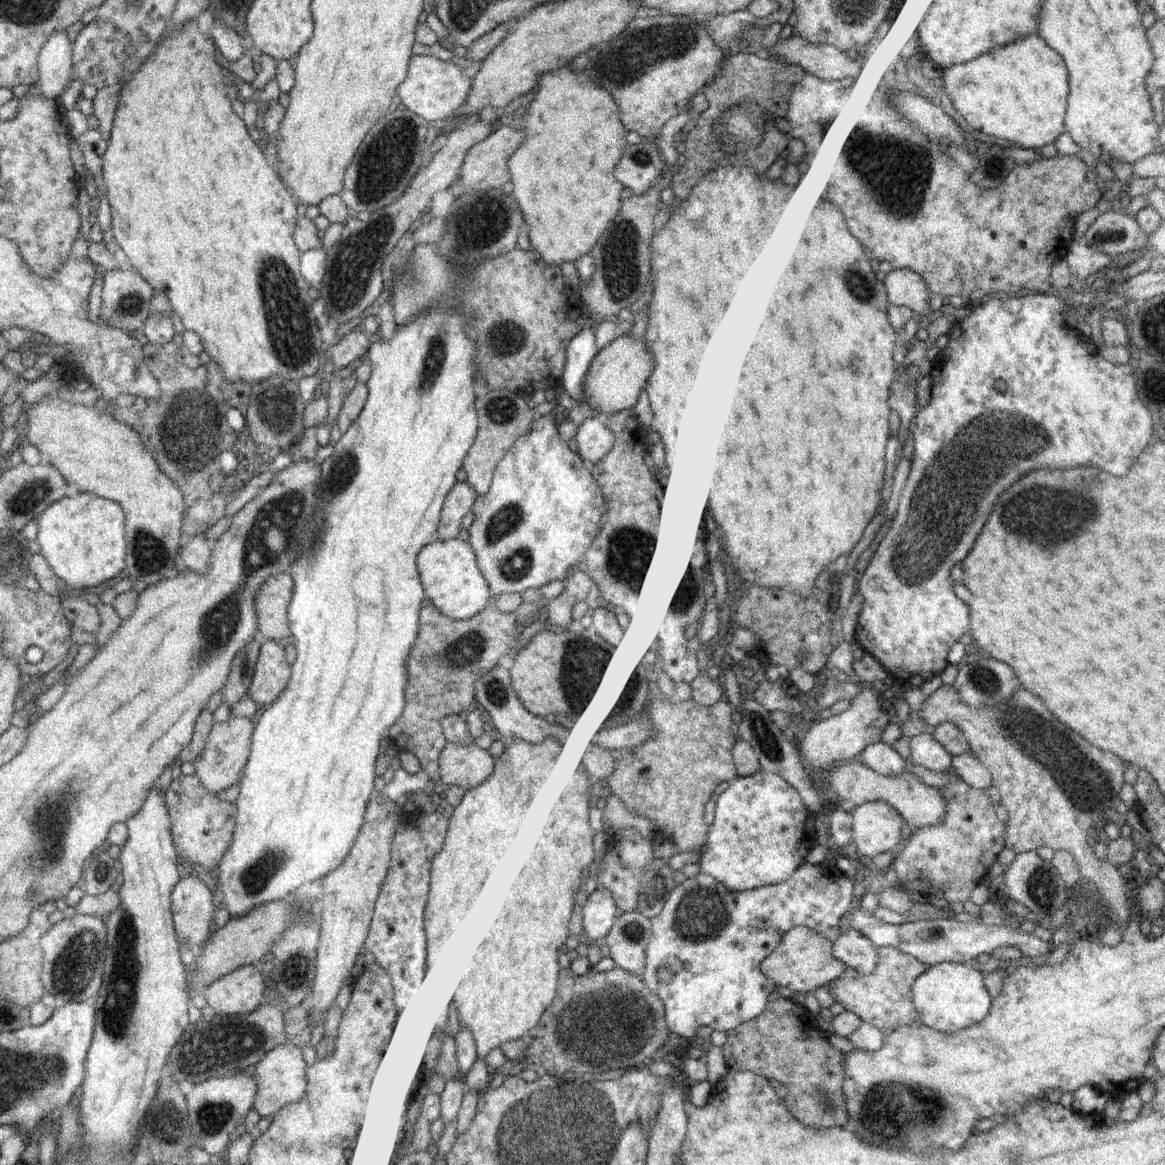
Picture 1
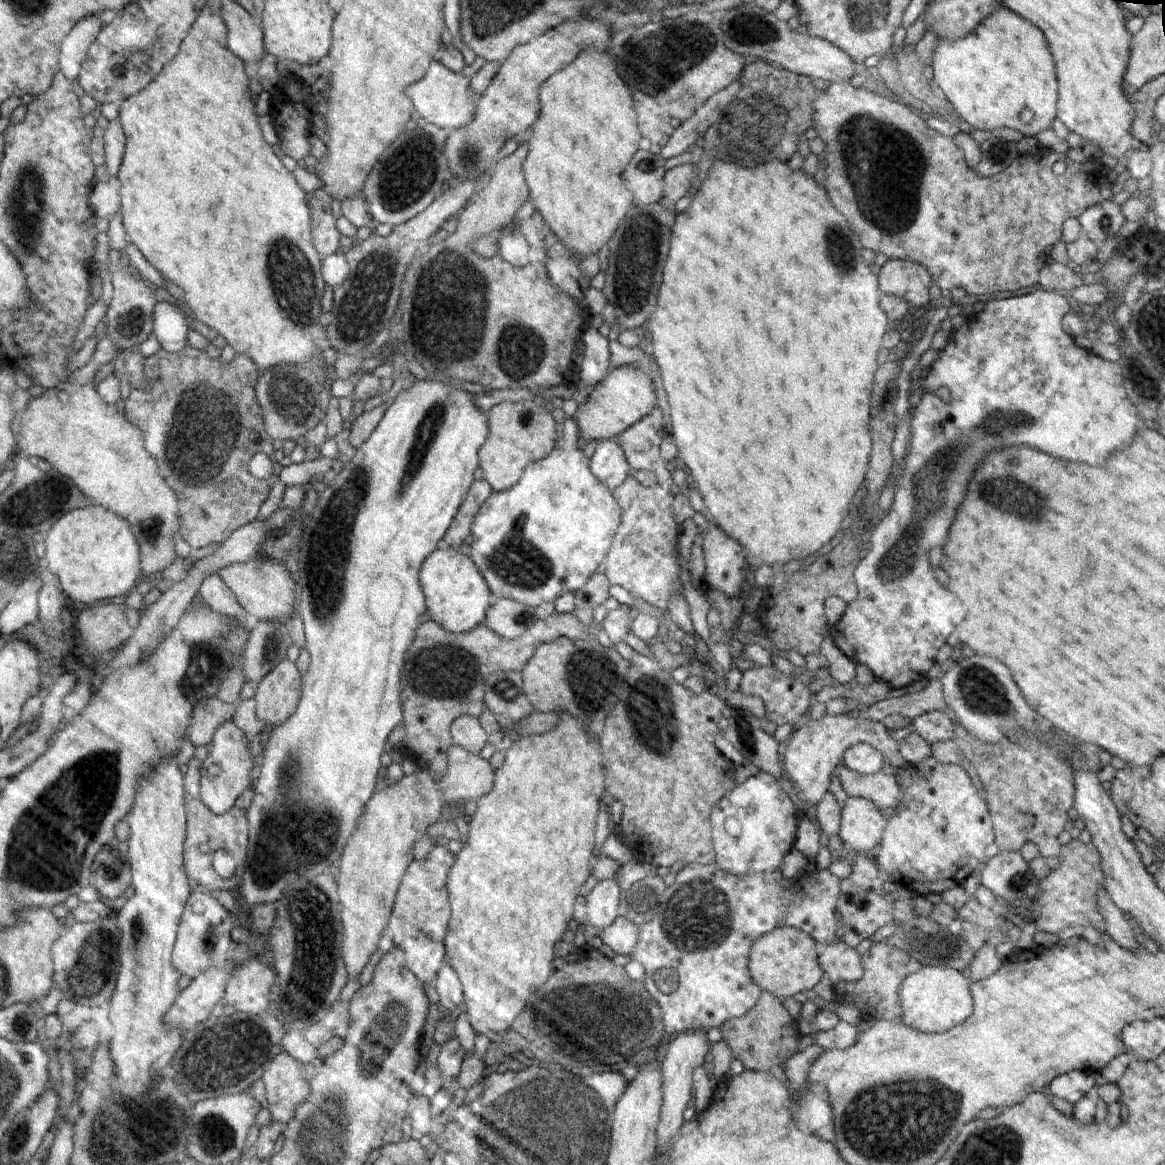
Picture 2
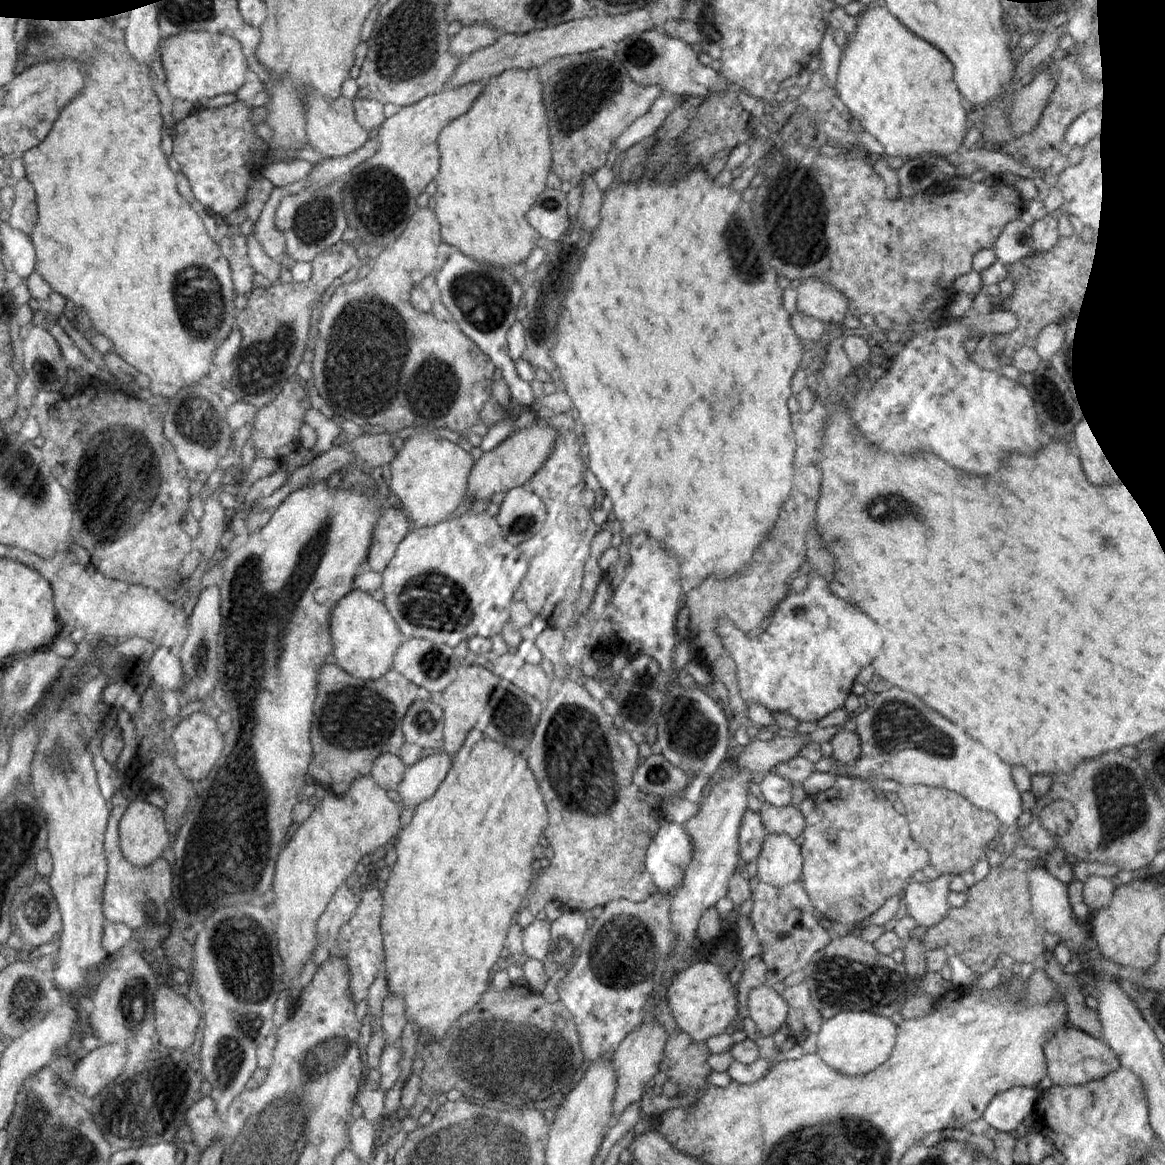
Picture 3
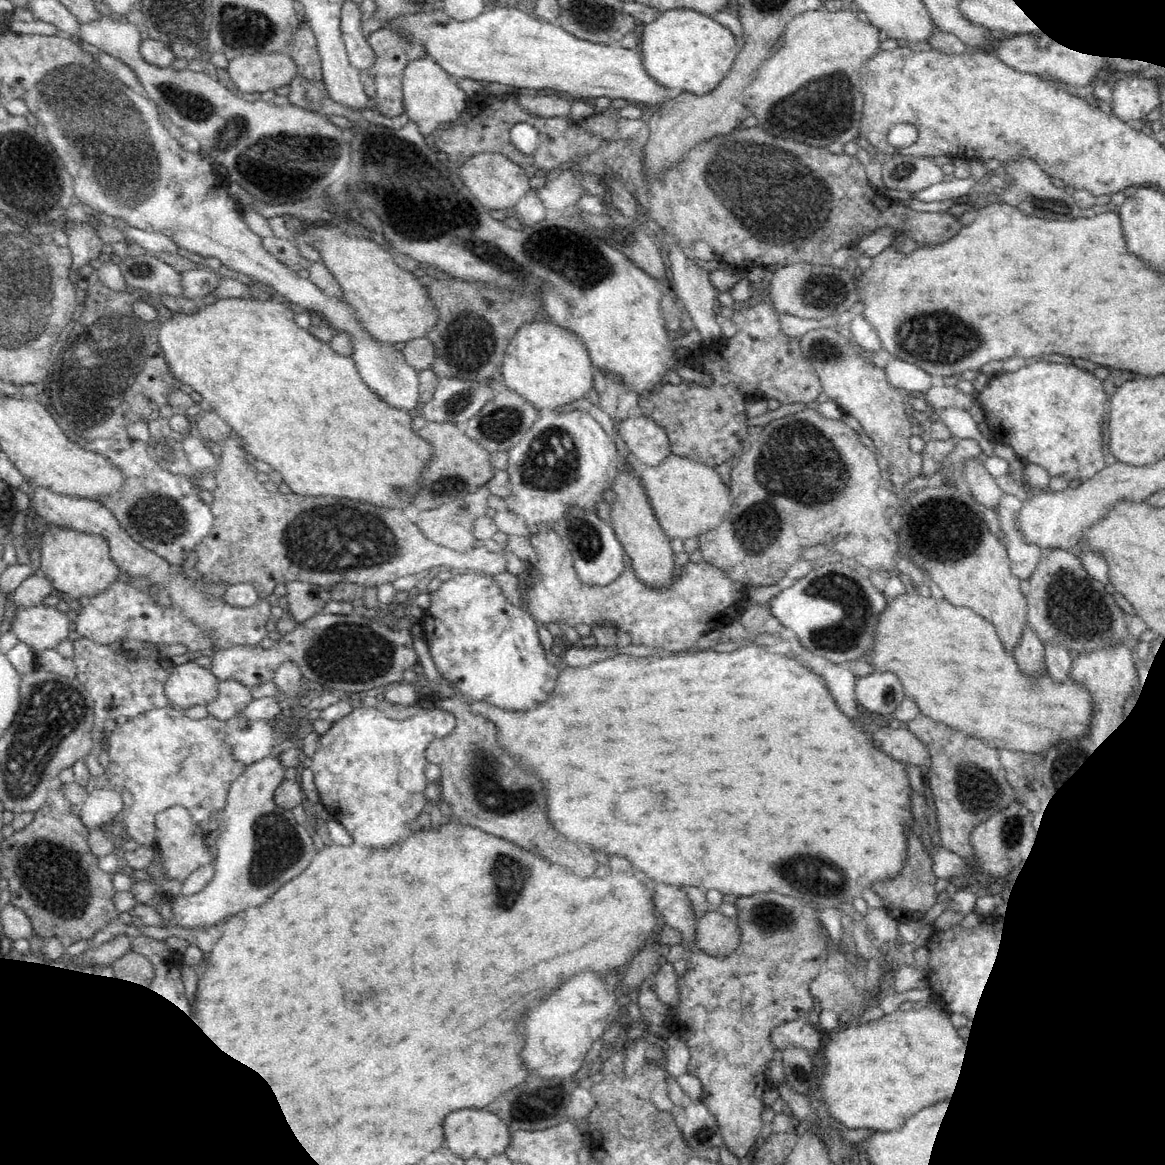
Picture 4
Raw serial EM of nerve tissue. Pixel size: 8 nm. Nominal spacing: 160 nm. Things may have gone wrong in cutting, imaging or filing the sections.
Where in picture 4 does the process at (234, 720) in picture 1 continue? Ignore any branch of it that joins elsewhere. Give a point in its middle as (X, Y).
(429, 98)

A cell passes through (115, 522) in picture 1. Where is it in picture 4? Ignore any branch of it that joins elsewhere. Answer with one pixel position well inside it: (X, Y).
(685, 51)

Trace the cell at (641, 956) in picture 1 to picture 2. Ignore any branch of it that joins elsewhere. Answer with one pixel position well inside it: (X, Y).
(622, 937)

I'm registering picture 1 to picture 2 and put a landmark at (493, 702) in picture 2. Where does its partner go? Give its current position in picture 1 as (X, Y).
(483, 698)

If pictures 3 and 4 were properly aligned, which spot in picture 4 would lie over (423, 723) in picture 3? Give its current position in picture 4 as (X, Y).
(445, 405)

